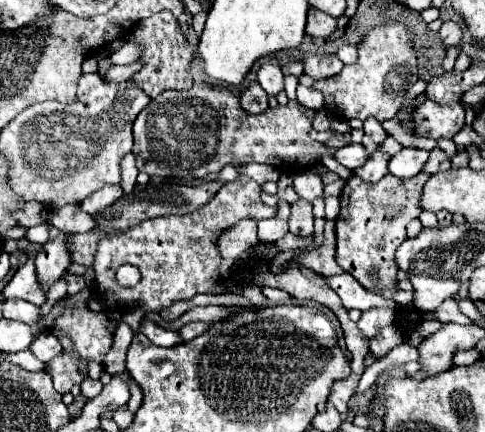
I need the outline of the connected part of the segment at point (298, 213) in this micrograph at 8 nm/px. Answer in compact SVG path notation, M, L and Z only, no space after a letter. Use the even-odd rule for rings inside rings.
M299 199L291 205L289 231L295 235L311 235L313 233L313 205L307 199Z

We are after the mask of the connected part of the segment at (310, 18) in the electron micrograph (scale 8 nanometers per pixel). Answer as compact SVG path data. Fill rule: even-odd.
M313 7L309 9L309 15L307 15L307 35L327 39L335 29L337 29L337 19L335 17L329 17L329 15L313 9Z

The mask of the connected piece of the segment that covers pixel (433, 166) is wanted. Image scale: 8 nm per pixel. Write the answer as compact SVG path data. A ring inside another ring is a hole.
M437 147L437 149L431 151L431 157L429 157L429 161L425 163L423 171L429 173L429 175L433 175L433 173L439 173L439 171L447 171L449 167L451 167L451 161L449 161L447 153Z

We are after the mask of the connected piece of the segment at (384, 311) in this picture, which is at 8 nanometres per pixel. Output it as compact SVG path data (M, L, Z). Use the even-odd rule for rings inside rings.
M373 307L373 309L363 311L357 325L363 331L363 335L371 339L379 333L379 329L383 329L385 325L391 325L393 321L395 321L395 309L393 307Z

